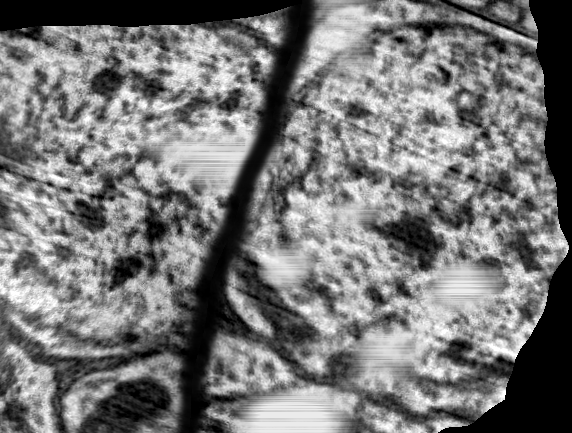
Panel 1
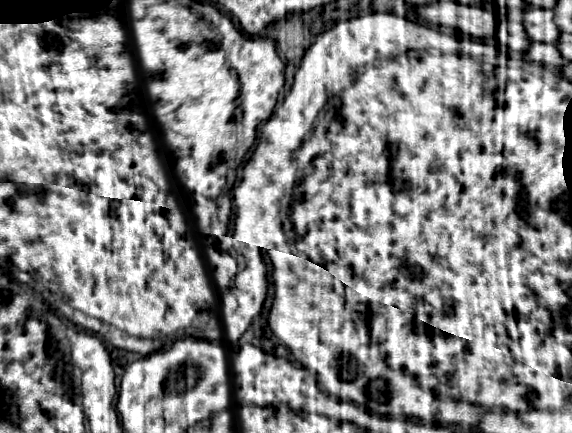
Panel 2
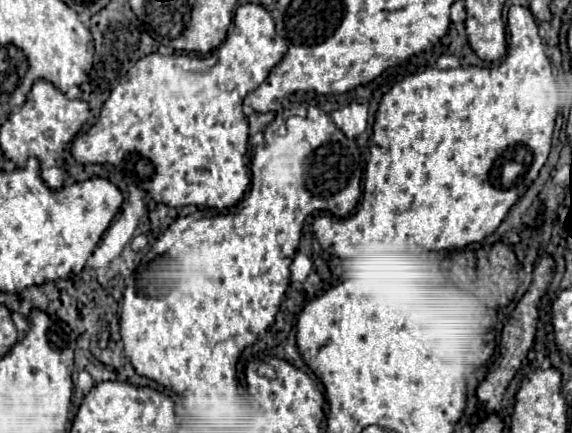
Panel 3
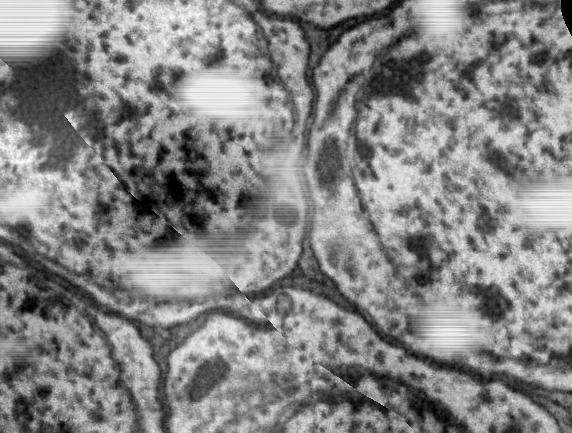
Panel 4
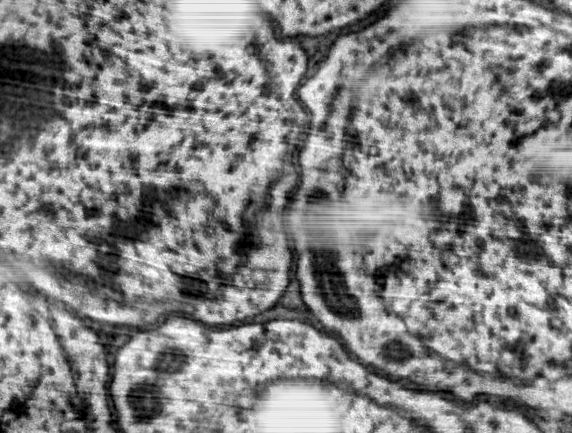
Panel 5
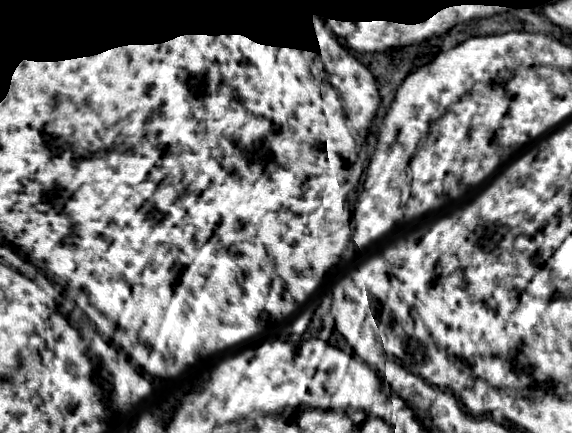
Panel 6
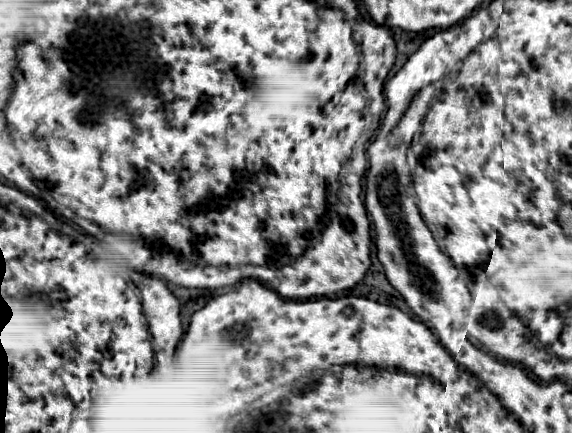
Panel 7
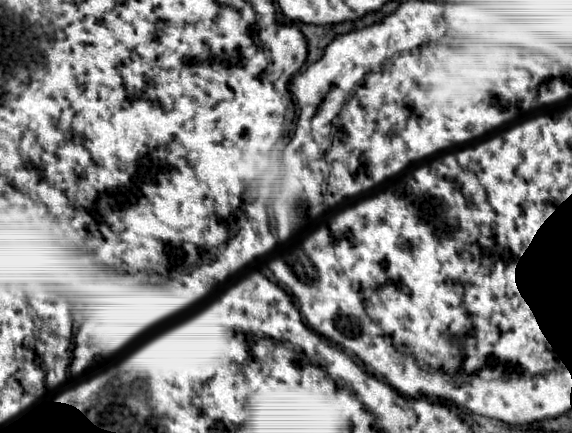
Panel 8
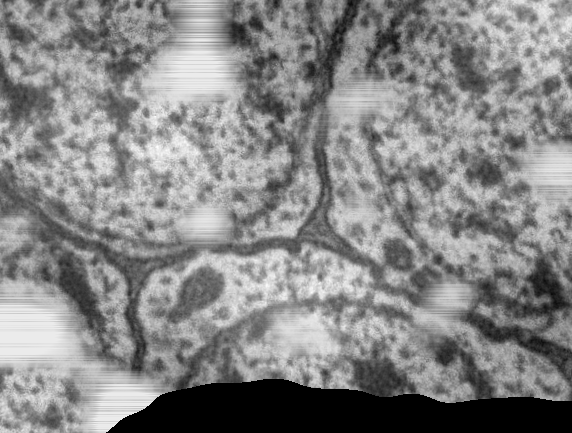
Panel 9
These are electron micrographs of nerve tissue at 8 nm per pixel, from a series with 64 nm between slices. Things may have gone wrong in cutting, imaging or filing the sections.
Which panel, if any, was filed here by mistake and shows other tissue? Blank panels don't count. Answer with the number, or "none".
3

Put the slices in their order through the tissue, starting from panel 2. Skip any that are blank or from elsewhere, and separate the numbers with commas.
2, 9, 6, 1, 8, 5, 7, 4

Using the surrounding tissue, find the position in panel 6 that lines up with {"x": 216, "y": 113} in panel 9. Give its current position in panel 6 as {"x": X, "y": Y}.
{"x": 249, "y": 234}

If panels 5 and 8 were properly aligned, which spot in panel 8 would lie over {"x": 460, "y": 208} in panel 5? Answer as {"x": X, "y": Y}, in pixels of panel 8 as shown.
{"x": 432, "y": 190}

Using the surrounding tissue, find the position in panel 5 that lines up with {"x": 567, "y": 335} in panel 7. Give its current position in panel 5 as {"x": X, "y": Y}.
{"x": 484, "y": 352}

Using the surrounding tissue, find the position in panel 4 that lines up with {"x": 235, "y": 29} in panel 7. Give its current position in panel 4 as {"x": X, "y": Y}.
{"x": 145, "y": 34}

